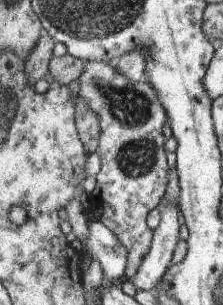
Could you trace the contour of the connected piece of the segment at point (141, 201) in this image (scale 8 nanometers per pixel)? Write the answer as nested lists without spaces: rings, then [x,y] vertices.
[[[85,61],[83,75],[79,79],[79,95],[85,103],[95,111],[101,127],[101,136],[97,155],[101,157],[101,172],[96,177],[96,188],[86,199],[94,214],[94,218],[121,241],[129,251],[129,267],[127,278],[133,279],[147,258],[153,242],[154,231],[149,228],[147,217],[163,202],[169,183],[169,163],[165,150],[165,123],[169,121],[167,111],[155,91],[155,87],[144,81],[131,81],[119,71],[116,63],[105,61]]]

